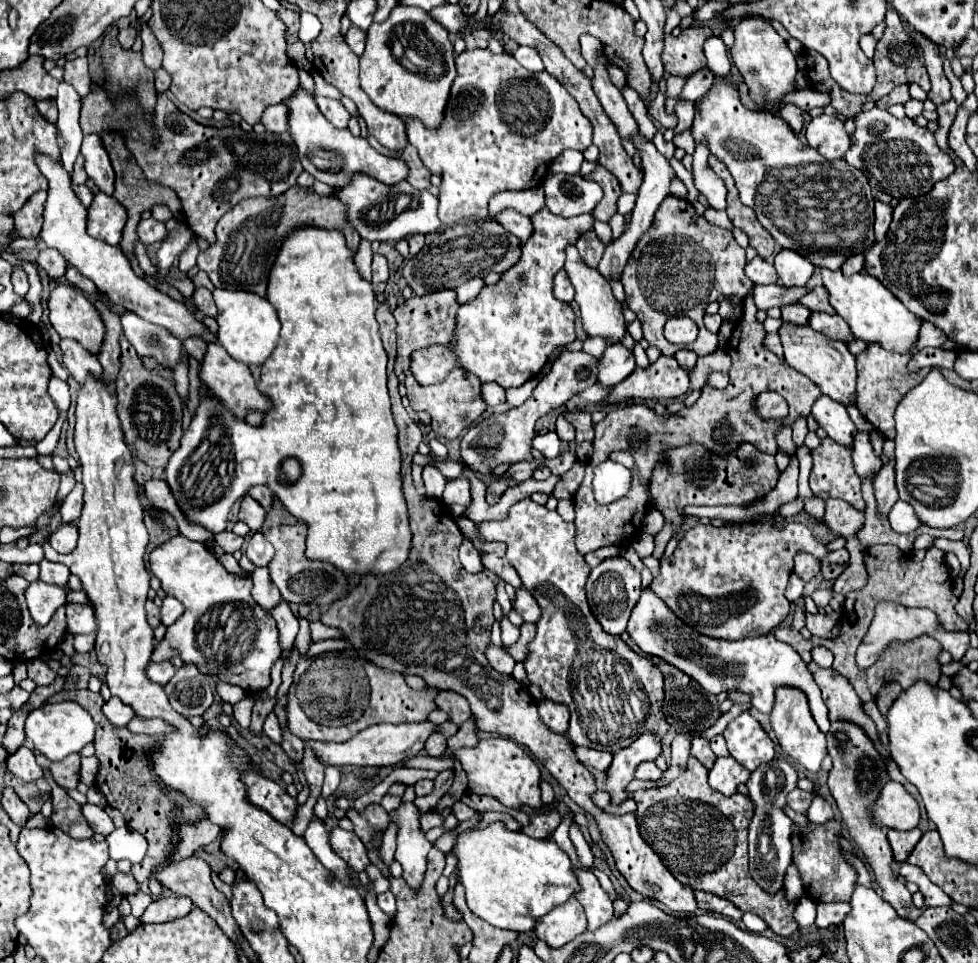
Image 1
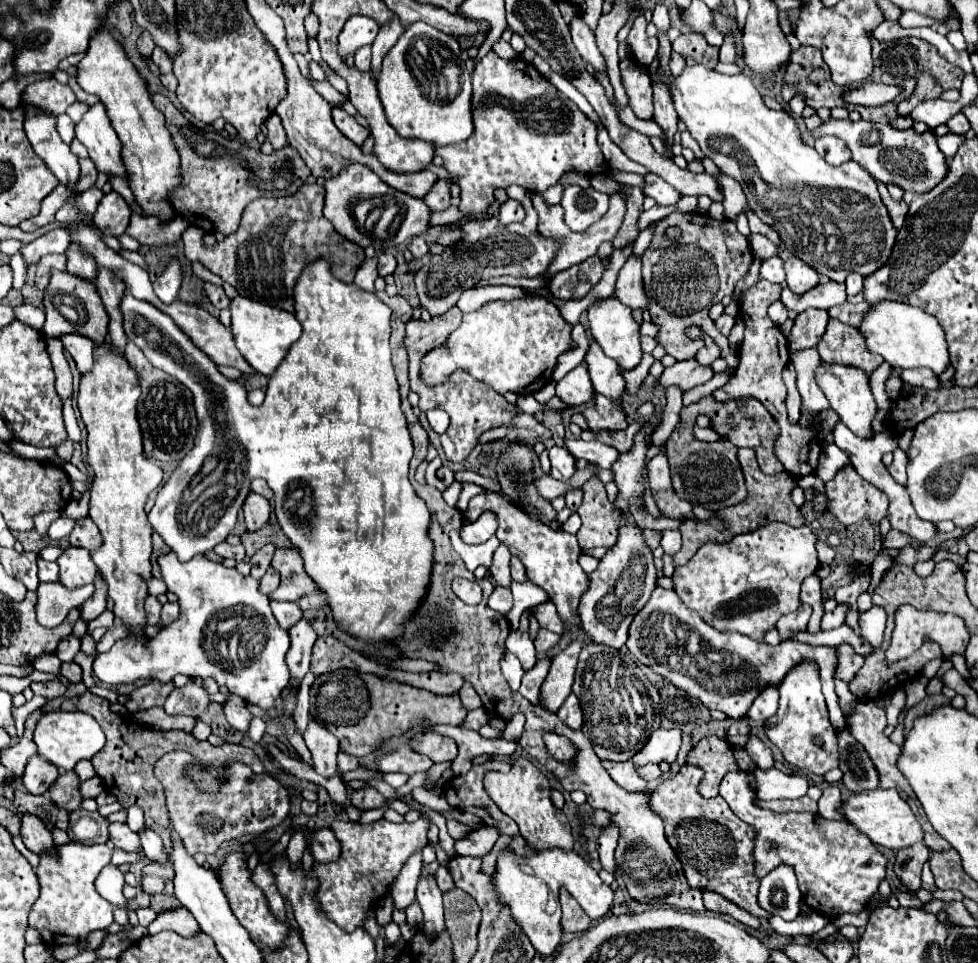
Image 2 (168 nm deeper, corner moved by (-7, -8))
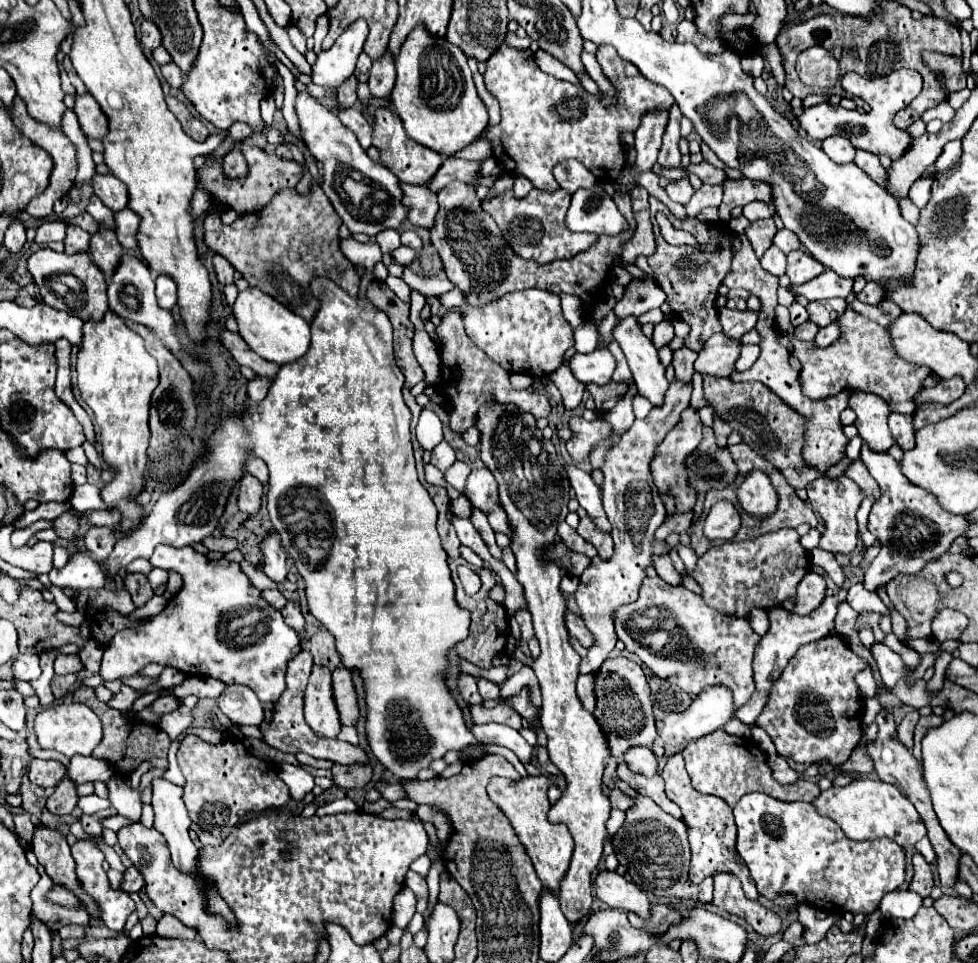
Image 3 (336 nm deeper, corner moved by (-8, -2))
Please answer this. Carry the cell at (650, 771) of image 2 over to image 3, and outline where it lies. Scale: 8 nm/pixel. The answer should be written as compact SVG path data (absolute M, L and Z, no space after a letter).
M631 748L625 752L625 762L629 770L643 774L643 776L655 776L657 774L657 758L649 748Z

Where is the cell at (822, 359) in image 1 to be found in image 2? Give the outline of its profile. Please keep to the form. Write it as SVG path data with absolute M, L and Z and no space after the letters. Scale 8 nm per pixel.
M820 364L816 370L816 382L820 384L822 392L826 394L830 406L840 414L840 420L860 438L870 440L874 436L872 432L872 420L876 416L876 400L872 396L872 390L868 386L868 378L860 368L844 368L844 366L832 366L832 364Z

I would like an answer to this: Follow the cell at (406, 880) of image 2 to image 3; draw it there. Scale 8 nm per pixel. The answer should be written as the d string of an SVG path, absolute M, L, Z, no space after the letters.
M407 886L397 894L393 902L393 924L399 928L407 928L411 916L415 914L415 894Z

